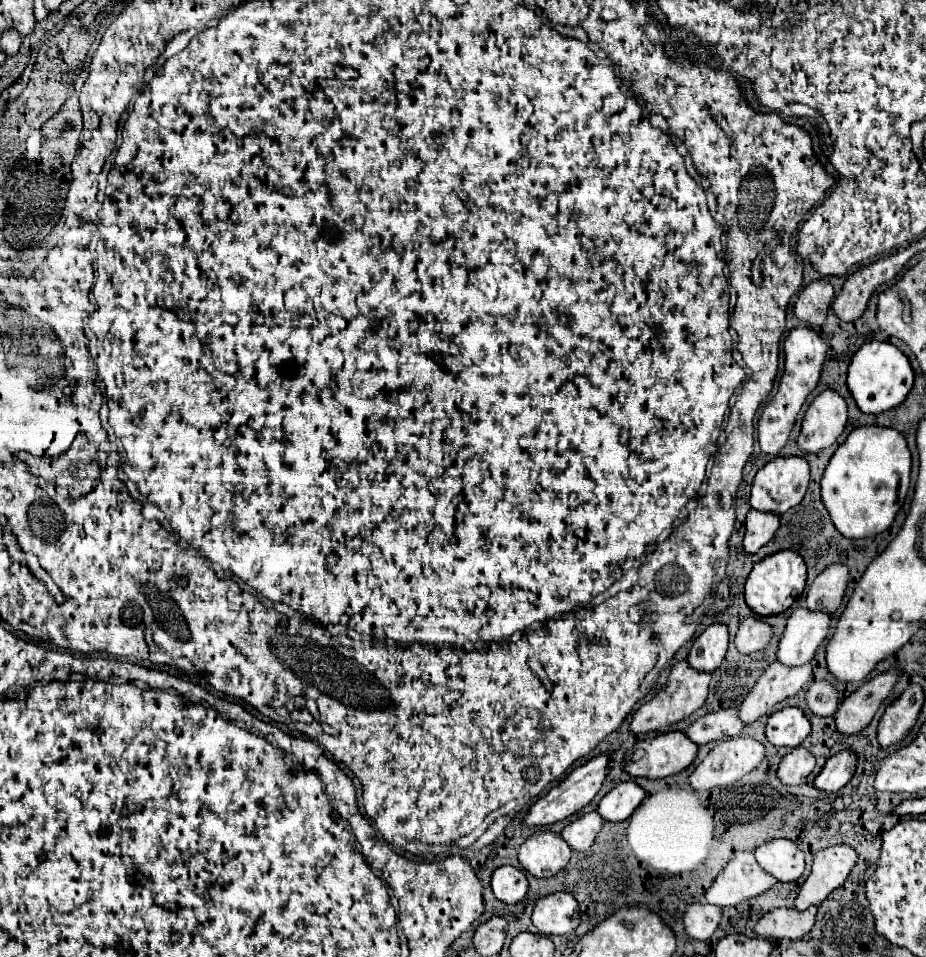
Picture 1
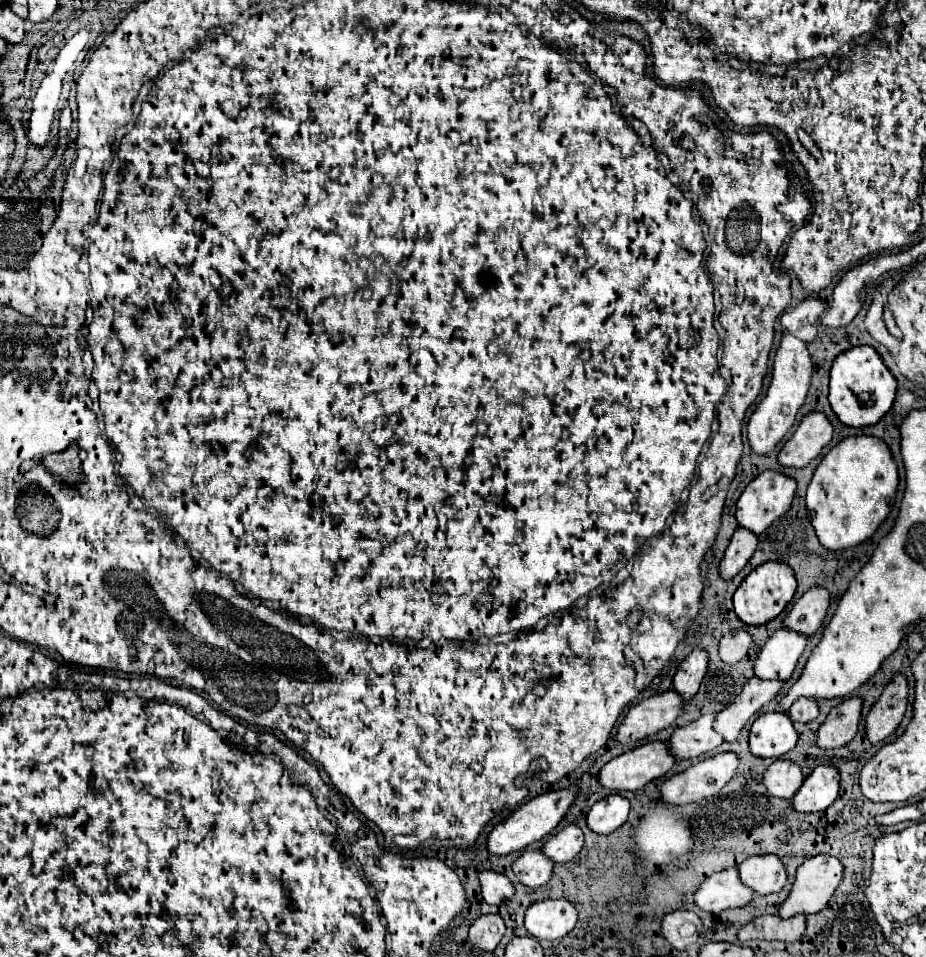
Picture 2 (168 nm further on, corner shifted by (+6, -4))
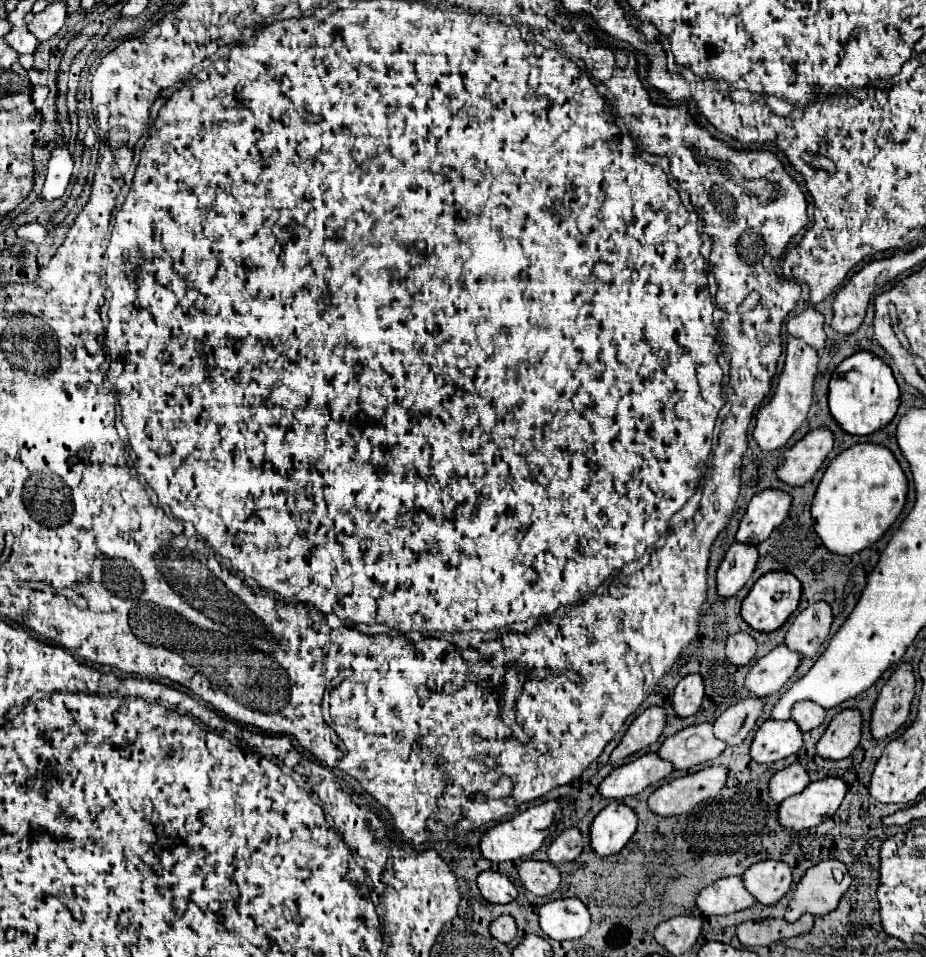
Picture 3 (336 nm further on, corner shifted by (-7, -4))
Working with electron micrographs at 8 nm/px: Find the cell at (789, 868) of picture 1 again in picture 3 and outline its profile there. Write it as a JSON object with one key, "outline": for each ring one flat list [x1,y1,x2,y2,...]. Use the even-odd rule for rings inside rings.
{"outline":[[762,860,742,874,744,886,762,904,776,904,792,884,790,866,782,860]]}

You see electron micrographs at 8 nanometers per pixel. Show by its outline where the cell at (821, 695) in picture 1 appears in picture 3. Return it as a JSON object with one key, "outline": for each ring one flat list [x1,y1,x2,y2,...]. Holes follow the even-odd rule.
{"outline":[[808,700,798,702,792,708,792,720,796,720,796,724,800,726,802,732,808,732,812,728,818,728,826,718,826,710,820,708,818,704,812,704]]}

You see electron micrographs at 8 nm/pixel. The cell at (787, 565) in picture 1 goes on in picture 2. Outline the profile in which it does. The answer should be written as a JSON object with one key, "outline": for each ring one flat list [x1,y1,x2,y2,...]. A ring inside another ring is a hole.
{"outline":[[779,562,761,564,759,568,755,568,755,572,745,576,741,586,737,588,737,592,733,596,733,610,739,616,739,620,749,626,767,624,769,620,777,618,783,612,783,608,791,602,795,588,797,588,795,576,791,572,791,568,787,568,787,564,779,564]]}

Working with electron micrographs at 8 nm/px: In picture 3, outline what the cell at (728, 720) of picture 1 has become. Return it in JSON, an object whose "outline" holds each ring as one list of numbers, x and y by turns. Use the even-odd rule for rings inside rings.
{"outline":[[712,724,688,726,674,736,668,736,658,750,658,756,670,760,676,770,688,770,696,764,714,760,726,748,724,740,716,740]]}

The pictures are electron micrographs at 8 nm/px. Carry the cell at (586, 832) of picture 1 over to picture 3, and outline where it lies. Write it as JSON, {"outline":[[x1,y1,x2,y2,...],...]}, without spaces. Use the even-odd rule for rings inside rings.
{"outline":[[568,828,566,832,562,832,548,848,548,860,552,864,566,864,566,862,574,862,584,848,584,838,580,834,578,828]]}

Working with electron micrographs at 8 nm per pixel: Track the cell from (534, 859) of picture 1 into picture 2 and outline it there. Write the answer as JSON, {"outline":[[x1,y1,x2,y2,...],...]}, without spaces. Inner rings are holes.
{"outline":[[525,850,515,862,513,872,517,880,527,888,541,888,551,880,553,862,543,856,541,850]]}

